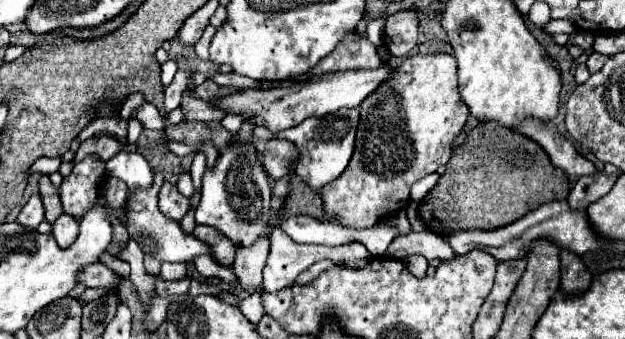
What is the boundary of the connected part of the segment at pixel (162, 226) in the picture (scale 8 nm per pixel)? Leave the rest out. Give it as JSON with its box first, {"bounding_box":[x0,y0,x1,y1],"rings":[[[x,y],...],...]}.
{"bounding_box":[127,182,213,266],"rings":[[[155,182],[149,190],[141,190],[135,192],[129,202],[127,202],[127,216],[129,216],[129,234],[139,242],[141,250],[147,256],[157,258],[159,262],[181,262],[185,266],[193,266],[195,258],[199,256],[213,256],[213,250],[209,244],[201,242],[199,238],[195,238],[193,234],[183,232],[183,228],[179,226],[179,222],[165,218],[159,208],[157,208],[157,192],[159,192],[159,184]]]}

